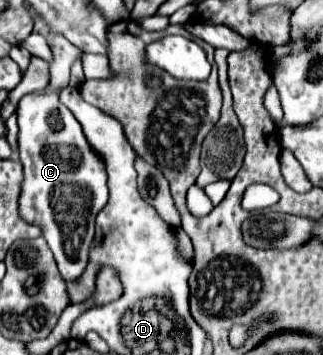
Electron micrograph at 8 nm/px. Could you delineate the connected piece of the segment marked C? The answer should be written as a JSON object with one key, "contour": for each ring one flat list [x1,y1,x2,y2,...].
{"contour":[[51,35,49,41,52,47,49,89,27,93,17,105,19,157,25,169,19,211,25,221,43,229,63,279,79,281,89,261,95,217,107,203,107,173,103,159,91,151,75,115,59,101,59,91,63,89,60,86,68,85,70,68,81,55,81,49,62,35]]}

